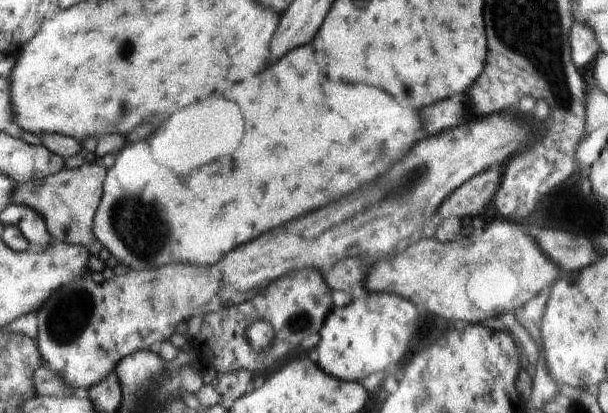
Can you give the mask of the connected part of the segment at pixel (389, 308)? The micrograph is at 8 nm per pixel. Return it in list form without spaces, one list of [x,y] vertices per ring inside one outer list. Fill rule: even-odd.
[[[364,293],[364,299],[356,298],[350,305],[342,309],[332,309],[330,315],[324,319],[322,329],[320,329],[320,343],[316,346],[318,349],[317,365],[322,370],[337,380],[362,382],[370,373],[382,371],[392,363],[398,363],[406,351],[408,343],[412,337],[412,325],[416,321],[416,309],[410,301],[406,301],[401,296],[390,293]]]

